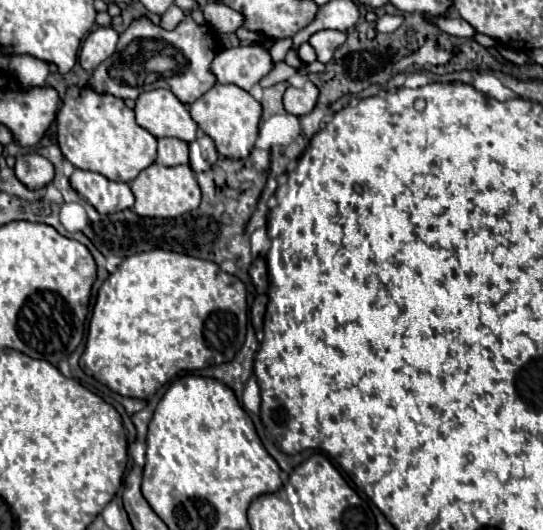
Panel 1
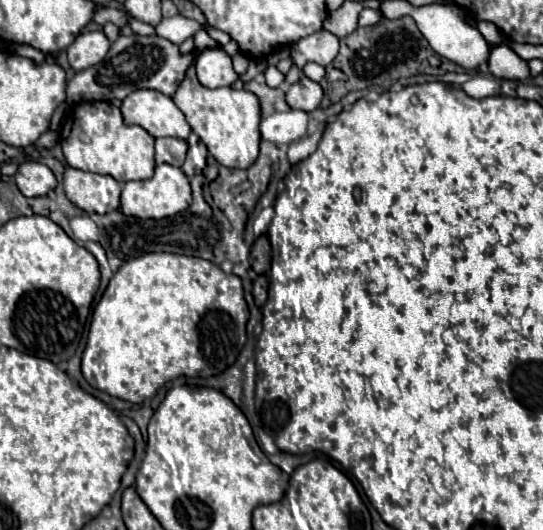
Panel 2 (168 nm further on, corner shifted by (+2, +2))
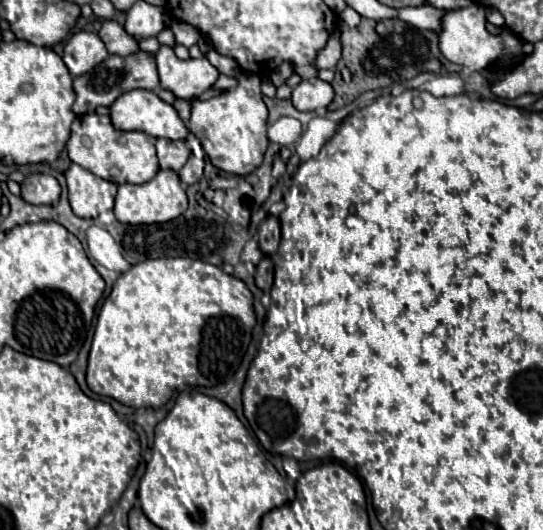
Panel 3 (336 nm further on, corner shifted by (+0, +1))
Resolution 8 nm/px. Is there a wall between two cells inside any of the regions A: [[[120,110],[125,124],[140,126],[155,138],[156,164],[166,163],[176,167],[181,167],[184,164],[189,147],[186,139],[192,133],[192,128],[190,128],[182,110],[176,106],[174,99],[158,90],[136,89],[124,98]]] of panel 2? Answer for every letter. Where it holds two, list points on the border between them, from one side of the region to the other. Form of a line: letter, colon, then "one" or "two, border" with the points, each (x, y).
A: two, border (155, 139), (160, 136), (171, 136), (185, 140)

